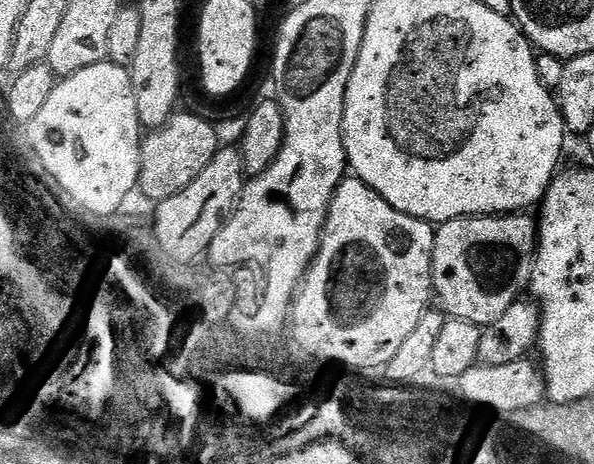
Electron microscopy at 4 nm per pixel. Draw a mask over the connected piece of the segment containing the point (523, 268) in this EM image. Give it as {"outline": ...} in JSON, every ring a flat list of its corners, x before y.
{"outline":[[510,214,507,216,467,216,463,220,452,220,436,229,437,237,433,247,433,290,440,307,454,320,466,320,472,324,486,325,503,318,507,310,526,295,527,289,533,282,533,271,537,261,537,226,538,221,529,214]]}

